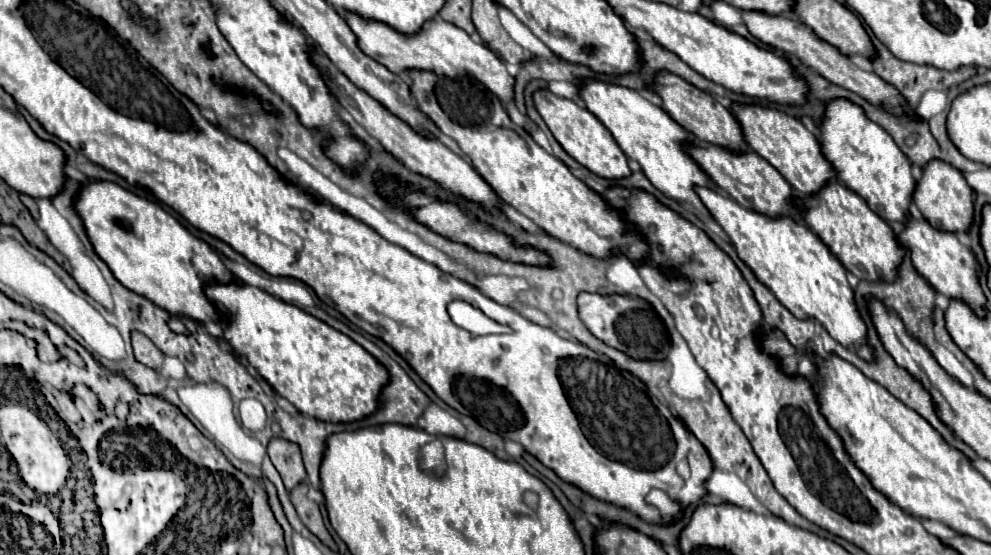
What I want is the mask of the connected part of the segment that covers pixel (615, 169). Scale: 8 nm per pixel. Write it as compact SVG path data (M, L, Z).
M536 90L532 100L534 100L534 106L540 112L542 120L554 134L554 138L574 160L578 160L582 166L586 166L588 170L592 170L594 174L598 174L602 178L622 178L622 176L630 174L626 154L620 150L620 146L616 144L612 134L606 130L606 126L590 110L580 108L574 100L560 98L560 96L552 94L550 90Z

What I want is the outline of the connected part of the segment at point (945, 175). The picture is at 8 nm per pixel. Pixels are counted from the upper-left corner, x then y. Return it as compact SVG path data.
M930 160L924 170L922 178L916 182L916 190L912 196L914 204L922 212L922 216L938 230L944 232L966 232L972 224L974 202L972 202L972 188L964 180L962 172L950 166L944 160Z

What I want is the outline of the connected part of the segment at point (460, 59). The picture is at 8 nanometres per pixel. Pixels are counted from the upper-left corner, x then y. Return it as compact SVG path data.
M342 10L340 16L346 20L350 30L356 36L358 48L374 58L378 64L386 66L390 72L406 78L408 68L422 68L422 70L432 70L436 74L444 76L458 76L458 74L472 74L476 80L480 80L492 94L496 94L504 104L512 100L514 96L514 78L506 72L506 64L502 58L498 58L490 48L486 48L480 42L474 42L462 28L440 20L438 16L424 22L422 28L416 34L402 34L394 30L392 26L378 22L378 20L368 20L362 18L356 12Z

